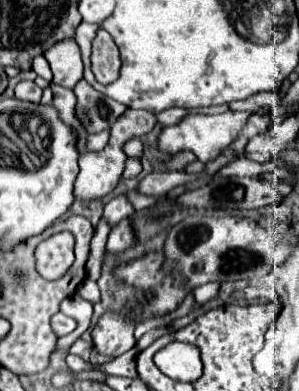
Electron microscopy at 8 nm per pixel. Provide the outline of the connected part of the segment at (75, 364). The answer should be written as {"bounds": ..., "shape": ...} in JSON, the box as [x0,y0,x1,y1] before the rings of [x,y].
{"bounds":[67,354,97,372],"shape":[[[73,354],[67,356],[67,366],[69,366],[73,372],[83,372],[83,370],[87,370],[87,368],[97,368],[97,366],[93,366],[93,364],[89,364],[89,362],[81,360],[79,356],[73,356]]]}

